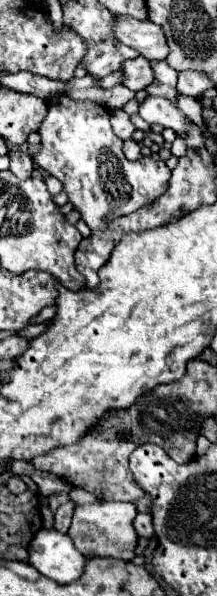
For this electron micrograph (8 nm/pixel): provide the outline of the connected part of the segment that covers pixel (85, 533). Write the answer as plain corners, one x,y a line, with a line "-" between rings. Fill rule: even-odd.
98,502
98,504
76,506
68,536
72,538
76,550
80,550
82,554
132,560
136,556
134,548
138,544
138,534
132,526
136,514
138,514
136,506
132,506
128,502

